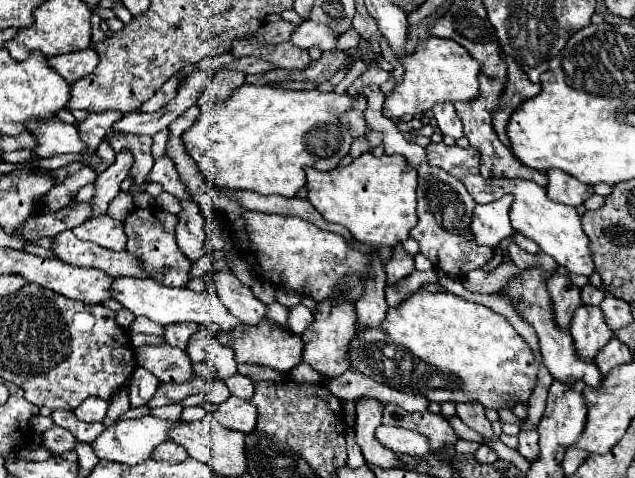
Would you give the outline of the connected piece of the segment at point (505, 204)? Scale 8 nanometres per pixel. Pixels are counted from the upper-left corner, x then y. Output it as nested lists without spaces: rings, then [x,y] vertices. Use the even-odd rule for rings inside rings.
[[[509,194],[491,202],[491,204],[477,204],[471,218],[473,238],[479,246],[495,248],[503,238],[511,236],[515,230],[509,222]]]

